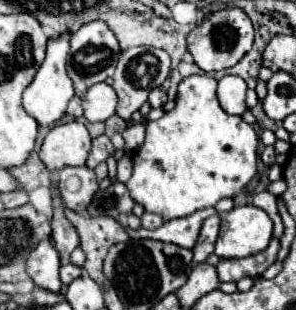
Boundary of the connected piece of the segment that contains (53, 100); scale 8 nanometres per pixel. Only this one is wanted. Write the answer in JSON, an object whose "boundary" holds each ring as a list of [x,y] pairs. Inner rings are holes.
{"boundary":[[[54,38],[48,42],[48,52],[42,68],[34,76],[34,82],[24,92],[24,110],[38,122],[38,126],[50,126],[58,122],[66,114],[66,106],[70,98],[74,96],[72,80],[66,74],[66,58],[68,58],[68,40],[66,38]]]}

